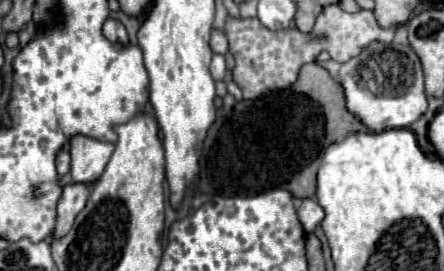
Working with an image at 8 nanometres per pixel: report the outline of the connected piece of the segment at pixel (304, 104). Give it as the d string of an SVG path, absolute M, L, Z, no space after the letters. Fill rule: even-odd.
M307 63L301 67L301 75L293 87L273 91L255 101L239 101L225 123L223 117L217 119L203 149L203 169L207 171L205 191L231 197L257 195L273 187L283 187L295 197L313 197L315 171L319 169L323 149L341 141L351 131L367 131L367 127L347 111L341 83L321 65Z

